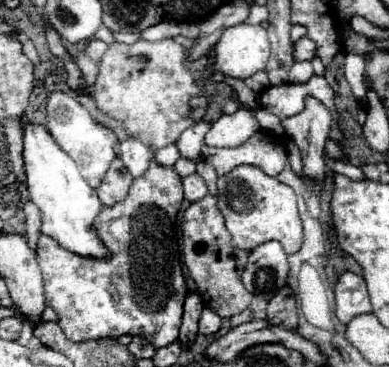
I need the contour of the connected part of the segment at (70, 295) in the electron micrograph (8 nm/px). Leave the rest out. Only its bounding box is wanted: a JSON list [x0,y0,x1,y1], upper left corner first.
[36,161,188,347]

